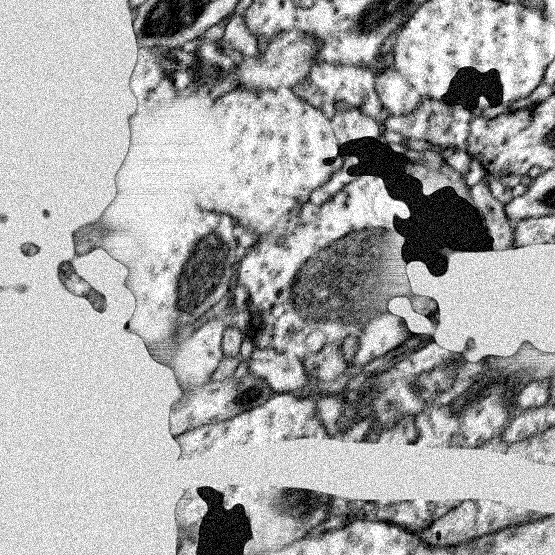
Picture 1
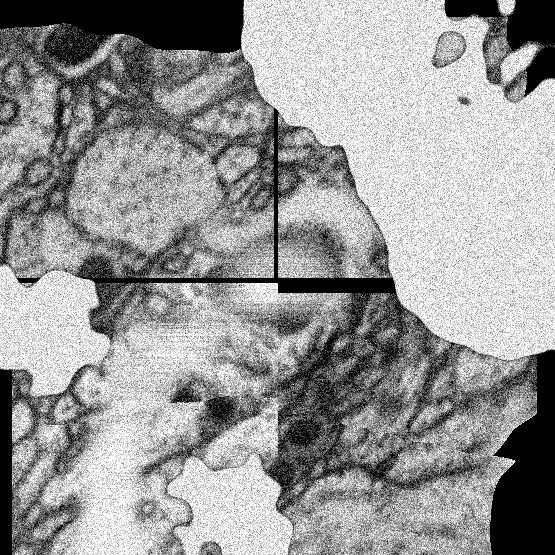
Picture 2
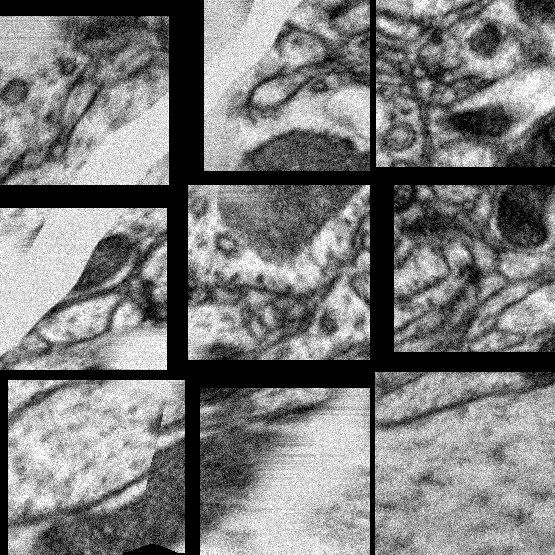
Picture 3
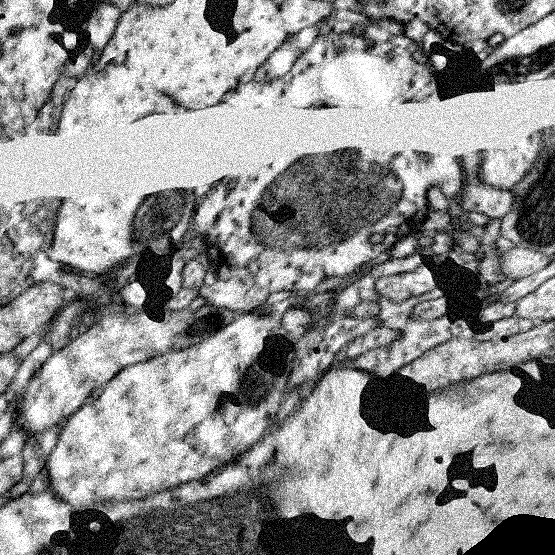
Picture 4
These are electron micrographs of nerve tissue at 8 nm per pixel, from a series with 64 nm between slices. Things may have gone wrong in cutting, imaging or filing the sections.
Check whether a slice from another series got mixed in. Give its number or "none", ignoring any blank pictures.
none

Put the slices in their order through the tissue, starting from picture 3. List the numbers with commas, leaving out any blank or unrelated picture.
3, 4, 1, 2

